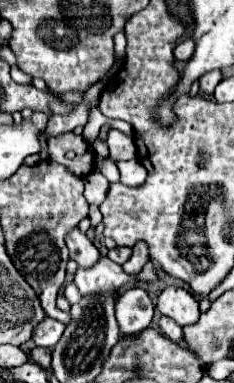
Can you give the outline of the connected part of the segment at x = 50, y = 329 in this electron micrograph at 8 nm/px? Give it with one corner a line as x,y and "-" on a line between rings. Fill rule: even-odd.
44,318
36,328
34,328
34,336
32,340
36,342
36,346
44,346
44,348
52,348
64,332
64,324
52,318

